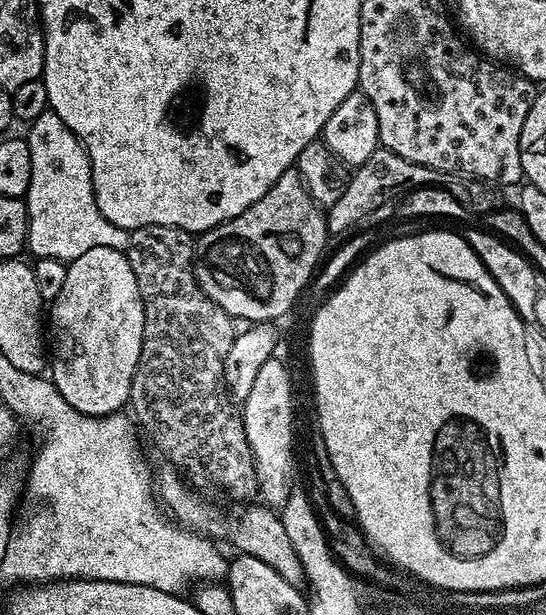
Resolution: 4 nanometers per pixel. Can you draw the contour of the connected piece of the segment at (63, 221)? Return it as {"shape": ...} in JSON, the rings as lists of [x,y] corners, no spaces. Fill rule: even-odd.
{"shape":[[[54,111],[39,112],[36,119],[27,125],[26,139],[30,146],[30,186],[26,203],[28,206],[28,242],[27,251],[33,252],[36,258],[54,258],[71,262],[77,260],[86,250],[94,250],[98,246],[107,248],[127,249],[129,229],[114,226],[102,214],[96,205],[92,190],[92,167],[88,154],[79,138],[72,133],[70,126],[58,118]]]}

